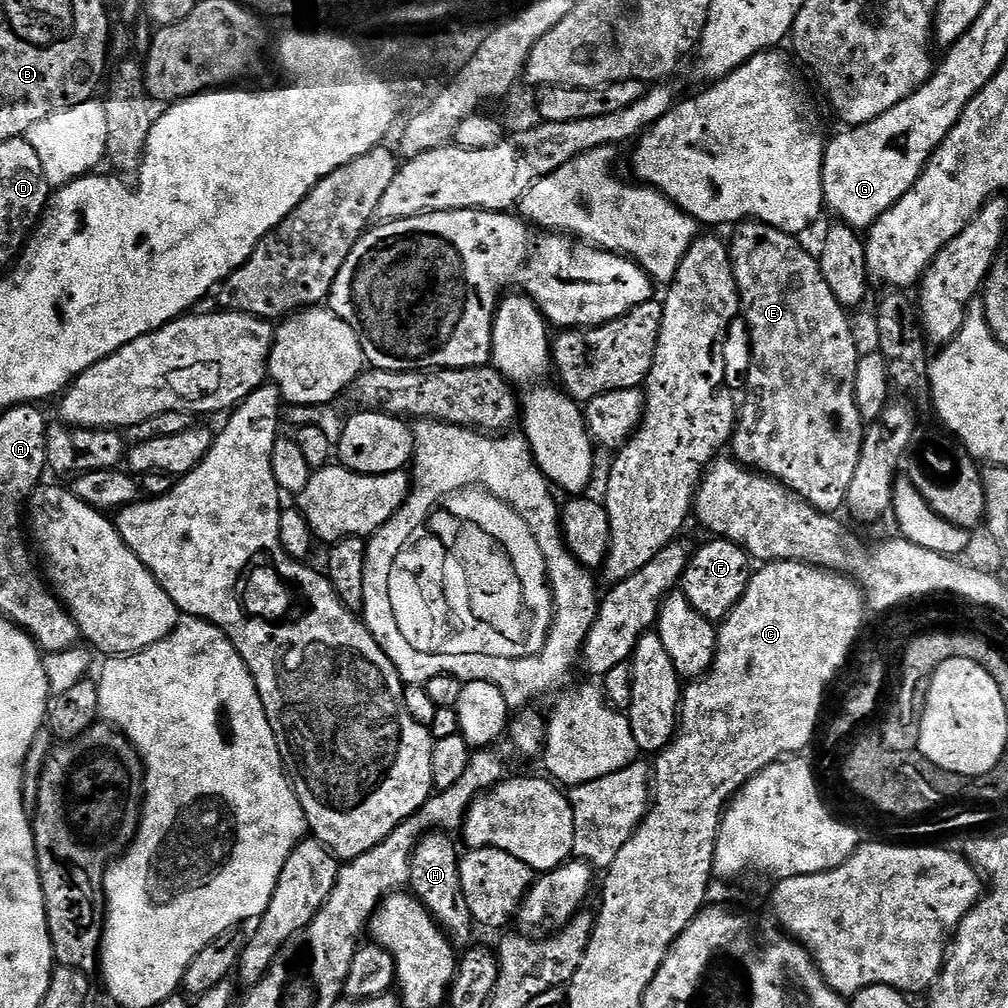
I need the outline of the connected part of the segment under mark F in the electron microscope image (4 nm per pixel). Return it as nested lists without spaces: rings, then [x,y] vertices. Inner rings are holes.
[[[712,538],[709,541],[709,544],[702,545],[697,552],[695,549],[691,553],[688,565],[684,571],[682,591],[685,598],[690,602],[690,606],[694,606],[694,610],[698,610],[698,614],[702,614],[710,621],[720,622],[723,621],[724,617],[731,614],[736,608],[737,602],[746,594],[746,586],[749,580],[752,579],[754,571],[754,561],[747,550],[734,542],[723,538]]]

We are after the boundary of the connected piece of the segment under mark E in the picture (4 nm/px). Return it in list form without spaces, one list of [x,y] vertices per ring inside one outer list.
[[[745,220],[737,225],[735,225],[734,231],[736,232],[730,239],[730,251],[732,253],[732,273],[734,278],[738,282],[738,290],[740,291],[740,302],[742,305],[742,320],[748,323],[748,332],[752,335],[752,361],[748,364],[748,389],[744,392],[744,404],[742,400],[742,407],[738,412],[738,423],[736,426],[736,431],[733,432],[730,441],[730,452],[735,459],[739,460],[741,464],[757,471],[763,472],[765,476],[772,476],[774,479],[780,481],[791,490],[791,492],[796,492],[803,498],[803,500],[808,501],[809,504],[814,505],[819,512],[825,514],[836,514],[839,513],[839,508],[845,507],[846,501],[848,499],[848,491],[850,490],[850,482],[854,482],[854,469],[858,466],[858,454],[862,454],[862,442],[864,441],[864,429],[866,427],[866,421],[862,418],[862,414],[858,410],[858,402],[856,401],[856,375],[858,374],[858,362],[860,361],[862,355],[862,348],[856,345],[856,336],[852,333],[852,324],[848,321],[849,313],[846,309],[839,304],[837,298],[834,296],[832,290],[830,290],[830,285],[826,282],[826,278],[823,277],[822,270],[820,269],[820,261],[817,257],[812,256],[806,250],[800,248],[800,240],[797,237],[790,235],[788,232],[783,232],[778,230],[774,226],[769,224],[762,224],[759,220]]]

